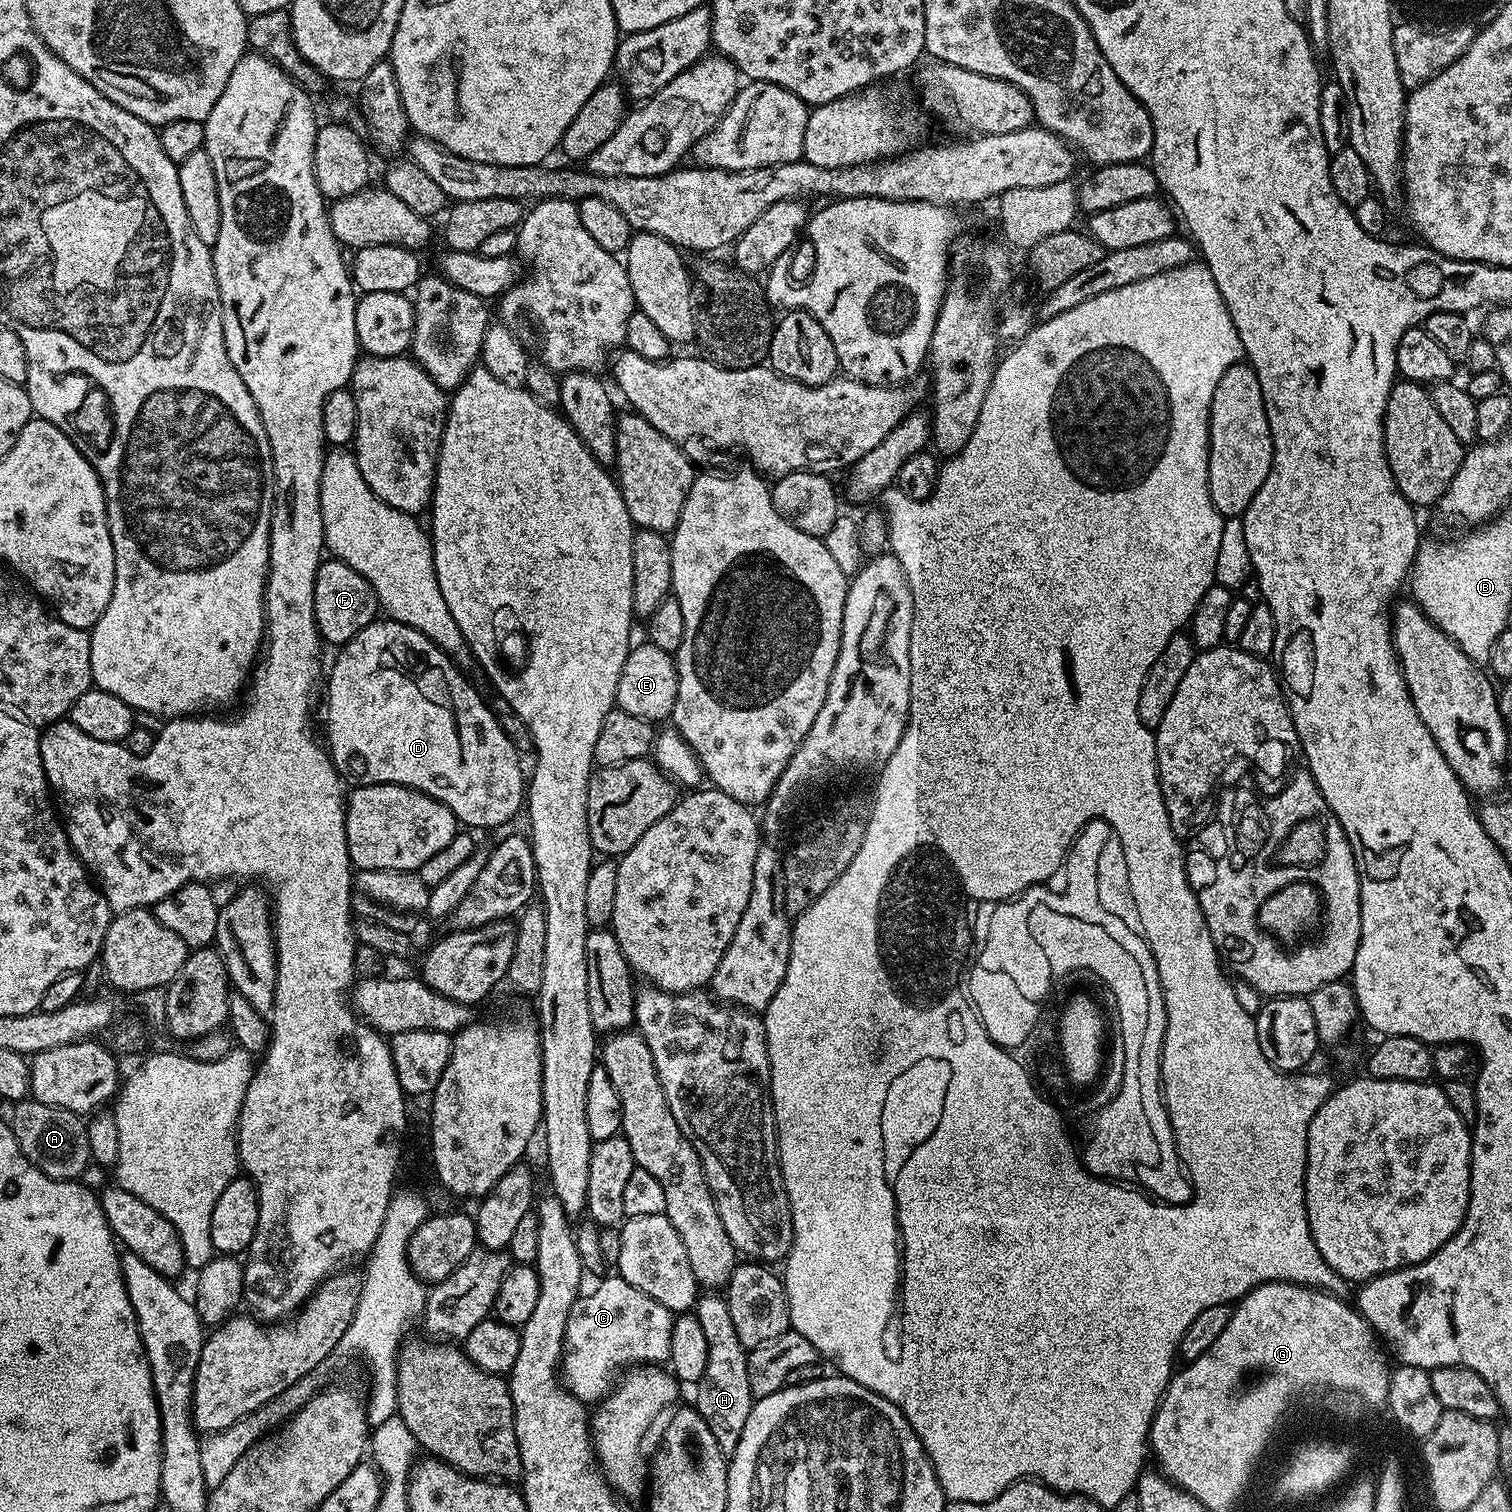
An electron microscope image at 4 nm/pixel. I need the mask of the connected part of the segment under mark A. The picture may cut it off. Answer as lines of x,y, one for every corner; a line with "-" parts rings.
25,1098
15,1105
10,1119
10,1131
20,1147
20,1153
33,1169
55,1180
79,1181
90,1165
90,1146
85,1121
77,1113
62,1110
58,1106
46,1106

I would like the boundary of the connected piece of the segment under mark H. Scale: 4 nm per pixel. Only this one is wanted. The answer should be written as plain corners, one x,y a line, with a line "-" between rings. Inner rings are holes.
701,1295
697,1299
694,1314
698,1322
702,1322
702,1331
706,1333
708,1347
706,1374
695,1389
697,1392
694,1407
698,1414
702,1414
706,1426
710,1426
710,1434
714,1434
725,1456
730,1458
742,1438
742,1426
746,1426
746,1418
750,1418
754,1403
747,1374
748,1352
742,1342
738,1342
738,1330
734,1330
734,1321
730,1319
730,1306
723,1295

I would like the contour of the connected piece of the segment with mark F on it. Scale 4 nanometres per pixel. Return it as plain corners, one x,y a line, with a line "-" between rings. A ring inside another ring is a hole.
328,558
321,563
314,582
314,614
316,629
321,637
335,646
343,646
354,639
365,626
378,616
378,601
370,582
346,562

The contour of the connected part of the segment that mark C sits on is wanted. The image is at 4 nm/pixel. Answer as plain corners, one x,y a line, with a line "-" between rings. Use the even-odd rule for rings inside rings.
620,1275
610,1276
601,1279
589,1296
581,1295
574,1302
566,1322
562,1357
564,1387
588,1406
612,1391
621,1370
642,1364
660,1366
670,1354
674,1313
662,1306
662,1302
650,1298
650,1294
642,1294
642,1290
630,1286

